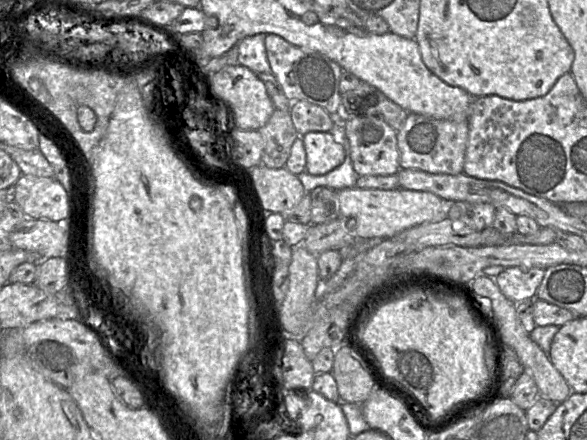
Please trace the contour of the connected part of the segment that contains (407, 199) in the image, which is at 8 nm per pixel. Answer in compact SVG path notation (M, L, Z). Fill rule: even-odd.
M352 187L352 188L344 188L339 191L337 191L339 204L340 204L340 216L341 217L349 217L349 218L355 218L356 223L356 238L358 239L371 239L371 238L392 238L399 234L400 232L411 228L416 225L420 225L425 222L430 221L439 221L442 219L447 218L447 203L453 203L453 202L446 202L437 195L426 192L426 191L414 191L414 190L408 190L403 188L396 188L396 189L390 189L390 190L383 190L383 189L361 189L358 187Z

